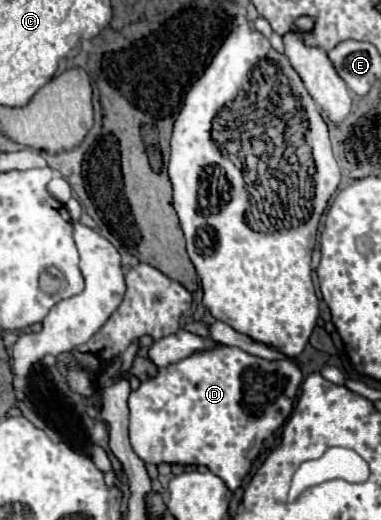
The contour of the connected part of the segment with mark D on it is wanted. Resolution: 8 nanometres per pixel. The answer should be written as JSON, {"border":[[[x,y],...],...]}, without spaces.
{"border":[[[220,345],[208,353],[186,357],[170,367],[162,367],[154,379],[144,381],[140,389],[132,391],[128,399],[132,449],[140,459],[154,465],[206,465],[234,491],[248,475],[262,441],[288,419],[300,383],[302,373],[292,361],[266,361],[238,347]]]}

